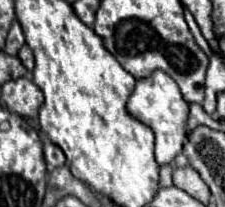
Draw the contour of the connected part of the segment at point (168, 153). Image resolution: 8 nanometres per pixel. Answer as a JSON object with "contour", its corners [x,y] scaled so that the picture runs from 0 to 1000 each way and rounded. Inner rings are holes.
{"contour":[[[676,343],[658,372],[613,382],[578,478],[569,478],[569,536],[649,594],[684,652],[693,652],[693,778],[711,797],[738,797],[773,768],[791,729],[809,729],[818,681],[827,681],[827,604],[836,604],[836,546],[844,507],[809,478],[791,411],[756,362],[729,343]]]}

